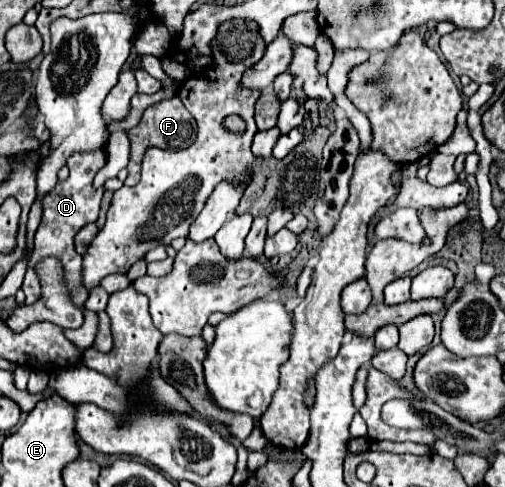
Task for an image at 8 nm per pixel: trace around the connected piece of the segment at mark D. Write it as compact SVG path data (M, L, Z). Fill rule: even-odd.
M95 150L95 152L81 152L73 154L67 160L69 168L69 178L65 182L59 182L45 198L43 198L43 220L39 224L39 230L35 234L35 252L29 260L29 268L23 280L23 292L25 292L25 304L35 304L41 296L41 282L37 280L37 260L43 260L45 256L57 256L61 260L61 266L64 268L64 280L70 292L70 297L79 308L85 306L88 299L88 291L82 283L82 256L75 252L73 246L73 236L81 226L87 222L95 222L99 214L99 204L103 196L103 188L93 190L91 182L93 176L97 174L99 168L103 168L107 162L107 152L105 150Z

